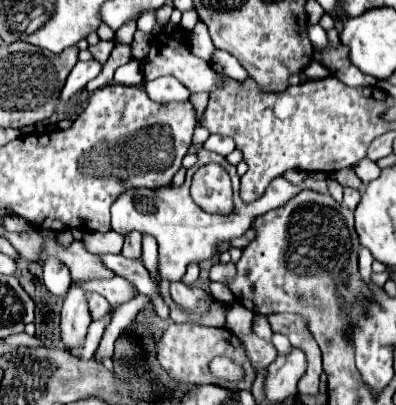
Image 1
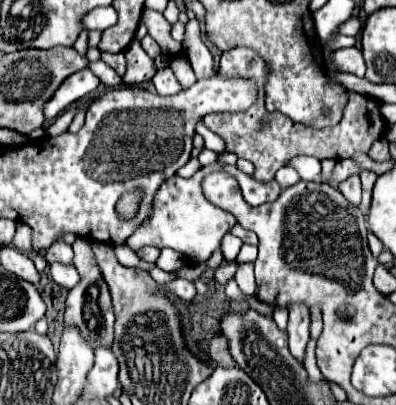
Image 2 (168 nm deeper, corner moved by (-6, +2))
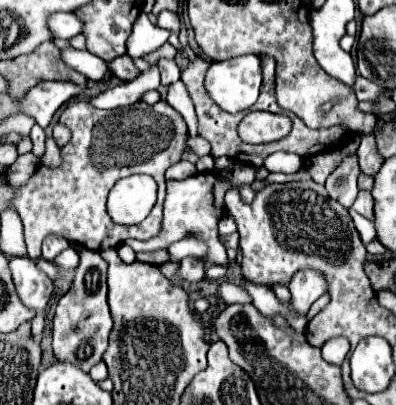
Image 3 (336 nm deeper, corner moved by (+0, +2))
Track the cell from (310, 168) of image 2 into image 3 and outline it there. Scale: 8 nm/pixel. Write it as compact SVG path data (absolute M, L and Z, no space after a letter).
M274 152L264 160L264 168L268 172L284 172L284 174L294 174L302 164L302 158L296 154L288 152Z

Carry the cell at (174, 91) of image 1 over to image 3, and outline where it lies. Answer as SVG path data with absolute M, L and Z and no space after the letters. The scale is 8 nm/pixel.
M160 58L160 60L156 62L156 66L158 66L158 70L160 70L160 76L162 76L162 84L164 84L164 86L170 86L170 84L174 84L174 82L180 80L180 70L178 70L178 66L176 66L174 60Z

